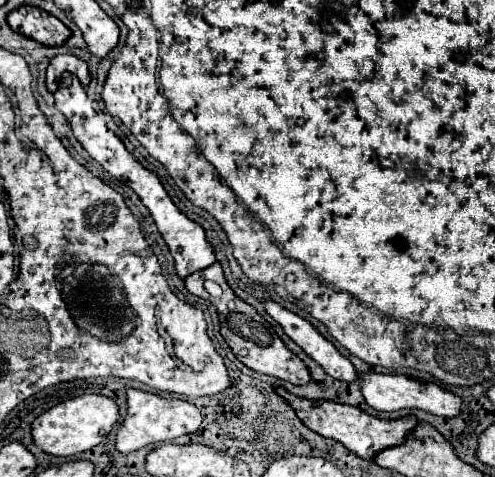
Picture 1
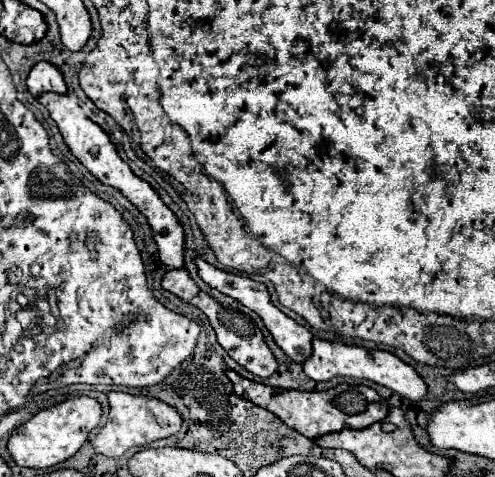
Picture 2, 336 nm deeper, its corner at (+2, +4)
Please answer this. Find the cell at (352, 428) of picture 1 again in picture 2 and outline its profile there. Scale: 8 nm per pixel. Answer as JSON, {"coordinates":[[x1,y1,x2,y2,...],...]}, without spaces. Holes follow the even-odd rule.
{"coordinates":[[224,369,226,377,232,381,234,393,260,405,262,409,280,417,288,427,298,431,308,439,316,439,326,433,334,433,340,429,364,429,376,421,382,421,390,409,388,401,382,399,374,389,364,385,336,385,326,391,298,391,298,389,274,389,262,383,248,381,240,377,232,369]]}

